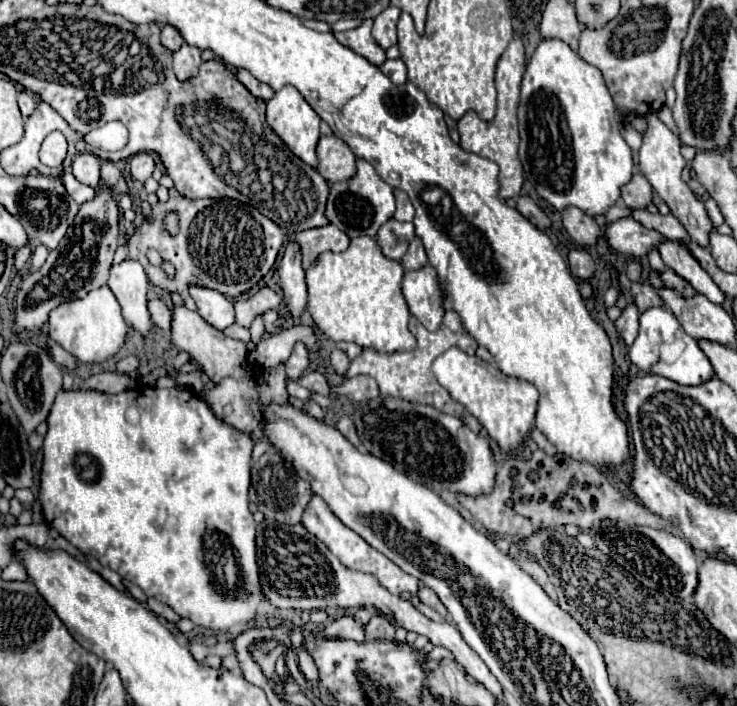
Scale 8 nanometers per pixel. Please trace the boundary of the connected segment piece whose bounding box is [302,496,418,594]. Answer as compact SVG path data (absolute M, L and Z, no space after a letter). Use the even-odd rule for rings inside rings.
M312 496L306 512L304 512L304 528L316 536L318 540L322 540L330 552L346 566L346 568L352 568L352 570L358 570L358 572L364 572L364 574L372 574L376 576L376 580L380 580L380 584L384 588L388 588L388 592L392 594L400 594L400 592L412 592L416 594L418 592L418 580L410 574L406 574L404 570L400 570L392 560L388 560L384 554L380 554L378 550L374 550L362 536L358 536L354 530L350 530L348 526L344 526L334 514L332 510L328 508L328 504L324 504L324 500L320 496Z

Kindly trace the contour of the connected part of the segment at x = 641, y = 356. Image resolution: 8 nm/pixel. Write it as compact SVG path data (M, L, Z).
M650 308L640 316L640 330L630 348L630 360L640 372L664 376L682 386L704 384L704 380L712 380L714 376L714 368L700 350L698 342L684 332L668 308Z

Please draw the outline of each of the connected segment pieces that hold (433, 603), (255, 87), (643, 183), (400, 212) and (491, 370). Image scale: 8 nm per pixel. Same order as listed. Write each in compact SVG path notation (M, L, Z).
M428 586L420 588L420 592L418 592L418 598L422 600L422 604L430 606L432 610L436 610L440 616L446 616L446 608L444 608L444 604L440 602L440 598L436 596L436 592L434 592L432 588L428 588Z
M238 70L238 80L248 88L248 92L258 98L258 100L264 100L268 102L272 96L274 96L274 90L268 86L268 84L262 84L260 80L256 80L248 70Z
M636 172L632 180L622 188L622 200L630 210L648 208L652 204L652 198L654 198L654 190L640 172Z
M394 190L394 198L396 198L396 214L394 218L400 220L400 222L408 222L414 218L414 206L412 202L408 200L408 194L402 192L402 190Z
M450 348L436 358L432 364L432 374L452 394L452 398L458 400L488 430L490 438L494 438L504 452L514 454L524 446L534 426L538 408L538 390L532 384L520 378L504 376L496 366L476 356L468 356L460 348Z

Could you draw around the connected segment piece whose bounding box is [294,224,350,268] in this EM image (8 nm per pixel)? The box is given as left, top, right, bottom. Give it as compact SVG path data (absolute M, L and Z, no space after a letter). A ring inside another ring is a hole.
M334 224L298 232L294 240L302 252L302 268L308 268L326 250L342 252L344 248L348 248L348 242L350 242L348 236Z

